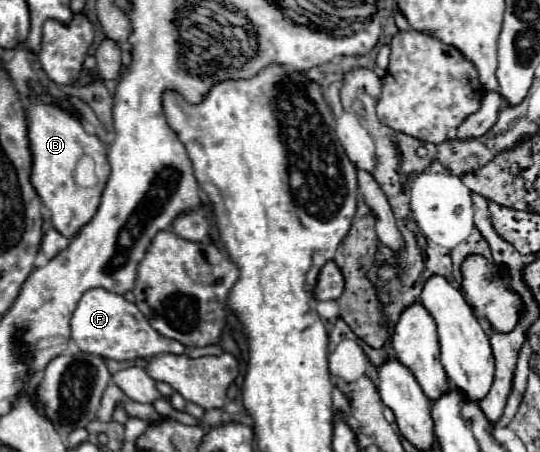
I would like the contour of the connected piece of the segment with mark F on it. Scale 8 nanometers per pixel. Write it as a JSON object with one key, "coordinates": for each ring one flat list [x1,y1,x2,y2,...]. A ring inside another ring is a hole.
{"coordinates":[[101,287,89,289,77,303,77,309,71,315,71,339,81,351,115,361,155,357,159,353,185,353,185,347,181,343,155,331,135,303,129,303,121,295,109,293]]}

